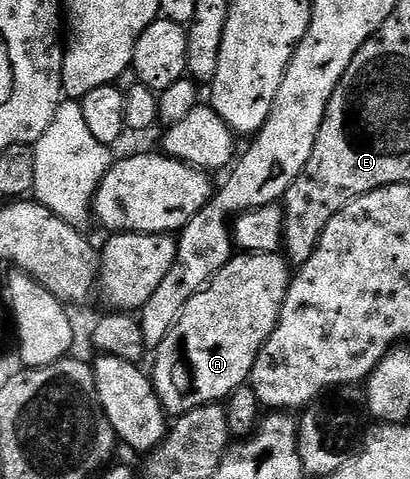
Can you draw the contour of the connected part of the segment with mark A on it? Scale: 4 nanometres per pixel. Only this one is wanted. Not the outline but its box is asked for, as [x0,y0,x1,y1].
[149,252,292,416]

